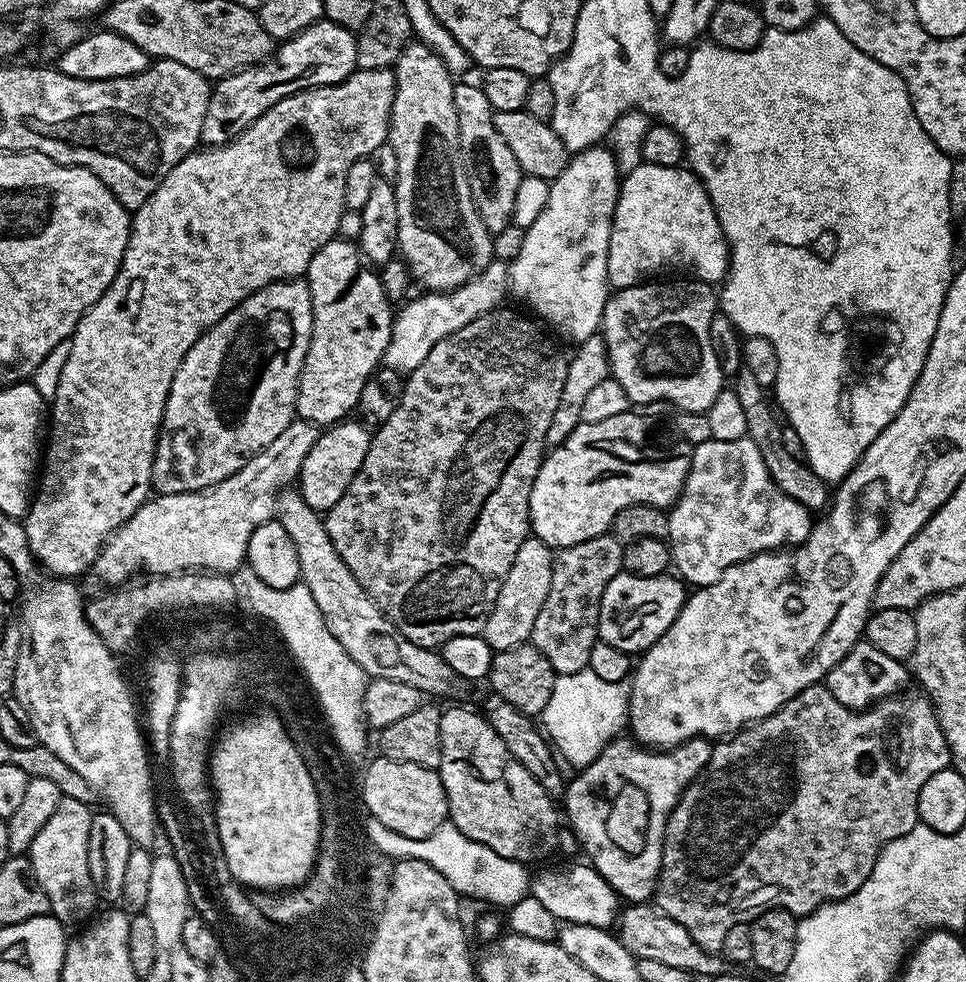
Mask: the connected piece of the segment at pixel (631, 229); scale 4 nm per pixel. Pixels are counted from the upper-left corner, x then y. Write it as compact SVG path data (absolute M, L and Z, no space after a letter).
M641 163L632 173L623 177L620 186L620 197L616 200L616 213L612 219L612 233L610 234L610 246L608 247L608 283L613 289L633 288L636 284L643 284L659 277L656 276L659 272L680 272L676 274L683 274L685 277L700 281L701 284L716 286L727 277L729 263L728 242L722 234L720 223L716 217L714 206L708 197L708 192L704 188L703 182L697 178L695 172L684 166L671 168L670 166L654 166L653 164Z

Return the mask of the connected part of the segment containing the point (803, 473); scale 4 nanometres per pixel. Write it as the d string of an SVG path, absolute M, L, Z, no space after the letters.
M743 367L735 375L734 383L736 383L734 390L738 394L738 403L742 406L742 415L746 418L747 439L752 440L754 446L758 446L758 454L762 454L762 462L766 462L766 470L770 470L770 478L774 478L778 490L782 490L782 494L794 498L794 502L810 510L827 509L830 503L829 485L822 482L818 474L814 474L812 467L801 457L790 454L790 450L786 450L786 446L782 443L784 433L782 420L769 393L762 386L758 386L754 374L750 374L750 370Z

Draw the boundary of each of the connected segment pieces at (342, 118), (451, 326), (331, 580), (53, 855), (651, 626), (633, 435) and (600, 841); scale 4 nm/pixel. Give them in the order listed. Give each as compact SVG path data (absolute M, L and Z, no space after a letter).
M391 67L378 70L361 68L350 73L342 82L327 84L321 88L307 88L301 92L282 98L270 110L266 110L242 134L233 136L227 144L217 144L197 150L182 158L166 178L146 198L140 208L135 209L132 216L132 229L128 235L128 245L124 257L116 271L114 282L85 311L84 317L76 323L76 330L70 339L70 358L66 358L66 366L62 366L62 378L58 378L58 390L50 402L50 420L56 425L46 432L46 447L42 452L42 471L38 476L38 487L28 505L28 515L22 523L26 530L26 538L30 542L30 550L36 557L41 569L56 578L77 578L87 573L92 563L100 557L105 542L113 532L123 529L130 517L144 505L153 491L152 467L156 457L156 440L160 437L160 423L166 406L166 398L170 394L170 386L174 382L174 374L178 374L178 366L186 358L190 346L198 342L198 338L209 328L221 320L230 310L246 298L250 298L258 290L275 284L278 280L295 280L303 277L310 266L310 258L326 242L333 239L339 230L339 219L344 207L344 191L346 190L346 170L354 166L354 162L369 159L385 144L388 138L388 123L396 97L396 73Z
M493 259L491 263L484 265L479 274L473 275L471 280L450 292L428 290L423 293L425 296L420 296L417 300L409 299L403 305L405 308L395 313L390 342L384 351L383 367L393 368L401 374L412 372L422 362L422 358L426 358L426 354L430 354L430 350L434 350L434 346L442 342L442 338L462 330L462 326L474 322L474 318L501 307L505 303L506 294L509 295L510 287L509 263Z
M285 490L276 499L275 519L279 520L282 526L286 526L286 532L290 534L290 540L294 542L294 548L298 550L298 566L300 567L300 580L310 588L314 601L318 602L318 609L322 612L326 626L330 633L338 638L346 654L350 656L362 668L368 678L372 680L389 680L390 682L406 682L406 686L414 686L421 694L428 692L432 696L440 696L445 692L452 696L462 687L461 681L455 672L446 666L446 662L440 657L439 651L431 648L420 648L410 638L403 636L396 628L396 624L390 619L377 604L372 601L370 594L350 574L346 562L334 550L334 542L330 542L330 534L324 525L324 516L315 512L314 509L302 498L299 490Z
M61 796L54 815L38 830L38 838L29 846L26 853L32 863L34 878L48 898L48 910L61 924L83 925L97 915L98 897L94 878L90 878L90 822L93 809L87 804L78 802L78 798Z
M619 572L600 599L599 639L629 654L643 654L651 644L658 642L658 638L670 630L674 618L678 618L686 599L685 581L675 575L664 575L637 576L634 572Z
M629 410L622 414L614 414L614 418L606 418L603 422L590 422L589 424L581 423L572 431L570 438L566 438L566 442L555 445L540 461L540 469L532 483L530 490L530 532L535 539L547 544L553 550L559 550L566 546L574 546L578 542L586 542L595 536L603 536L611 529L614 518L618 514L618 510L622 510L626 506L634 506L635 504L649 504L651 508L659 508L661 510L671 509L676 499L680 497L680 491L684 488L684 482L688 477L688 471L692 465L692 457L687 447L681 446L679 443L672 444L663 452L660 448L648 444L648 424L649 421L643 415L639 416L639 411Z
M695 736L693 740L687 740L676 745L675 748L667 750L653 750L648 746L641 746L635 739L617 738L612 743L607 744L602 750L602 754L598 754L598 758L594 758L594 762L590 762L586 767L579 769L576 777L567 781L562 797L562 812L568 815L566 820L567 827L572 829L576 835L577 842L580 844L583 855L588 855L587 859L591 866L596 868L598 874L602 876L615 890L620 898L633 904L643 904L653 899L656 882L660 879L660 867L662 866L662 850L664 849L664 835L666 834L666 826L668 825L668 816L674 810L674 806L679 802L680 795L693 784L695 780L702 774L702 770L710 762L710 754L712 753L714 744L711 739Z

